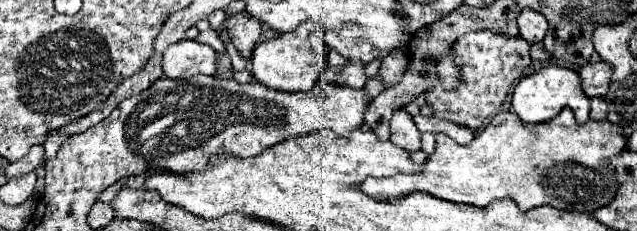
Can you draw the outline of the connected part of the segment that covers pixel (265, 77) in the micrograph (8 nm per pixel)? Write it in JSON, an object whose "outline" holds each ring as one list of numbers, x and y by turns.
{"outline":[[303,21,295,31,259,43,251,55,251,73,257,83,275,91,285,91,285,93,309,91,323,73,323,69,327,67,327,53,329,47,323,41,321,31,317,29,317,23]]}

